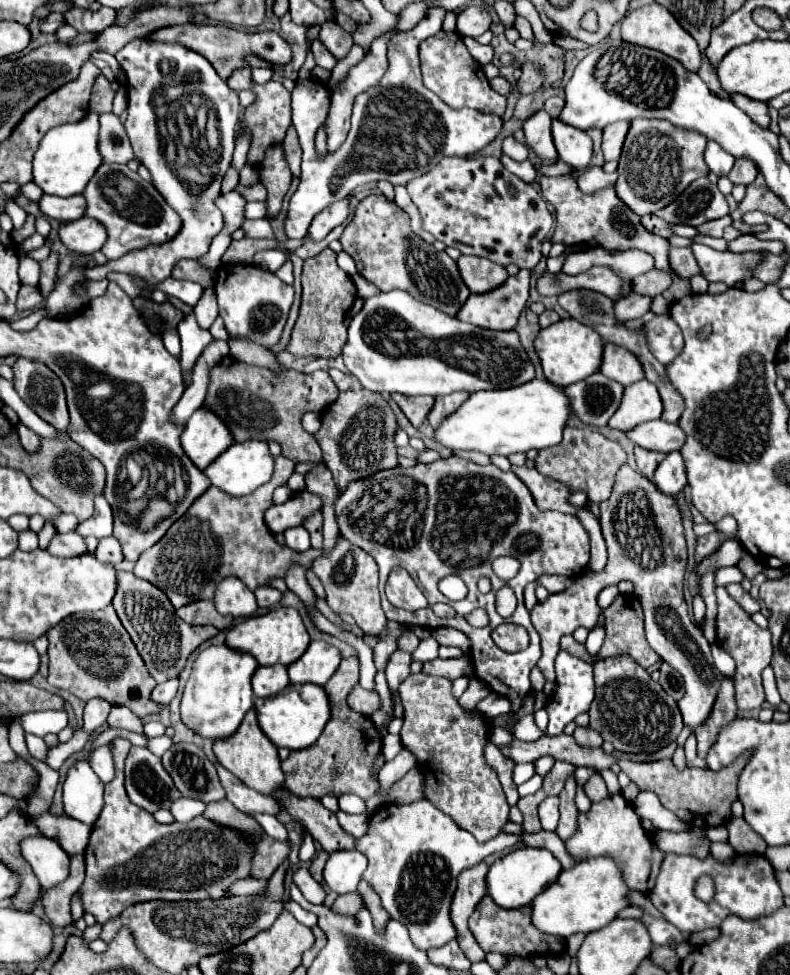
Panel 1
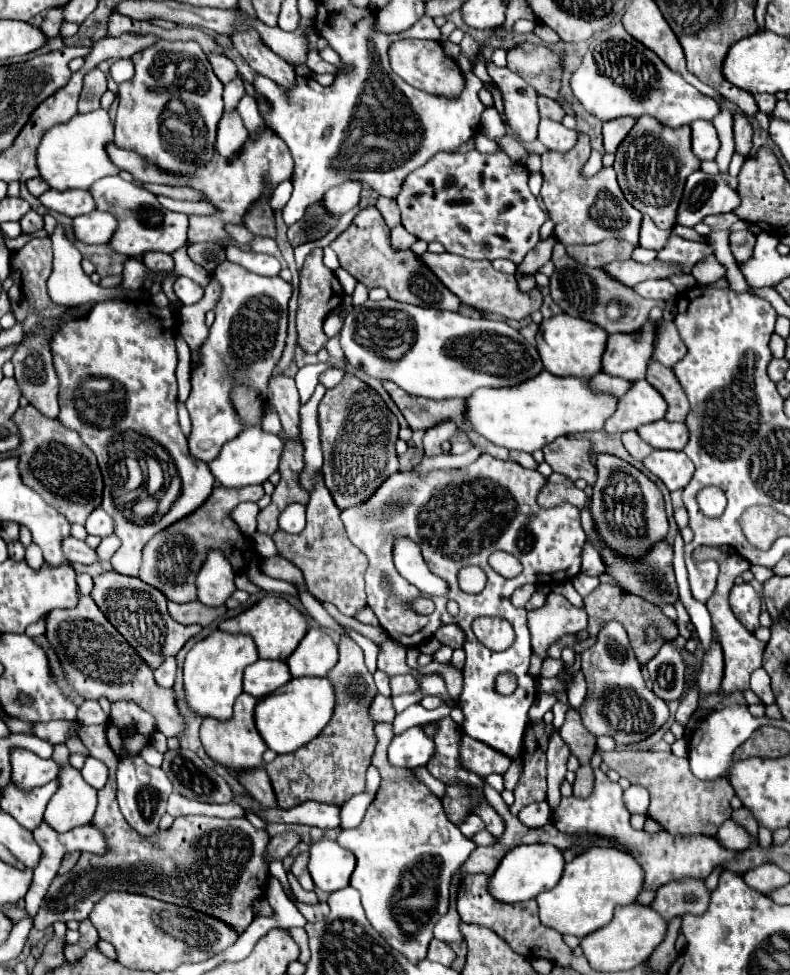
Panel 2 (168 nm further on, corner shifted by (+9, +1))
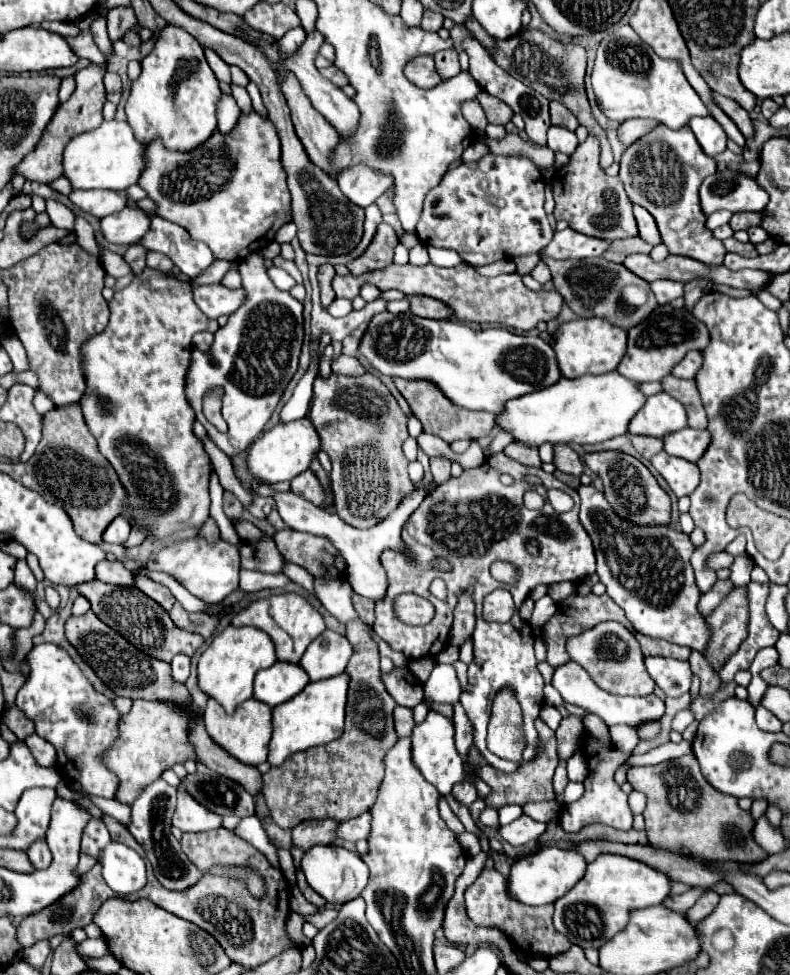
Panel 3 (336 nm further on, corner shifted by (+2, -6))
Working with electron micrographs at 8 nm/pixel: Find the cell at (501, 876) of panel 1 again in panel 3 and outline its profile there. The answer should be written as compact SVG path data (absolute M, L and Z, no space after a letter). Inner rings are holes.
M557 846L541 848L537 854L531 854L527 858L513 862L511 874L509 874L509 894L515 900L525 902L529 906L551 904L561 896L565 896L565 892L571 890L583 878L585 866L587 866L585 858L575 850L569 850L569 848L565 850Z

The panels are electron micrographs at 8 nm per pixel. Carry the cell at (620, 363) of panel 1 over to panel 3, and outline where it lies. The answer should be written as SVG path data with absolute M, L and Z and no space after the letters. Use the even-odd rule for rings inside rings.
M663 304L657 306L649 318L629 330L629 348L617 372L621 372L625 378L631 378L633 382L661 382L689 350L705 350L707 344L709 332L705 324L697 322L697 318L693 318L693 314L685 308Z

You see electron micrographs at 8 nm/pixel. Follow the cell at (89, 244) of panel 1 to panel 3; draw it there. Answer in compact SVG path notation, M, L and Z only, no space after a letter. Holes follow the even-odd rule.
M127 206L117 214L109 214L101 220L101 230L109 242L115 244L137 244L149 230L151 218L145 210Z

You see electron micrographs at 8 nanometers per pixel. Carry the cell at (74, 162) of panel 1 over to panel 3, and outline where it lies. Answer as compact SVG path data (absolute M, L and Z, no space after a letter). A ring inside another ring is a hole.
M103 122L97 130L75 136L63 154L63 174L71 180L73 188L107 188L125 190L137 184L145 170L145 148L147 144L137 142L127 122Z

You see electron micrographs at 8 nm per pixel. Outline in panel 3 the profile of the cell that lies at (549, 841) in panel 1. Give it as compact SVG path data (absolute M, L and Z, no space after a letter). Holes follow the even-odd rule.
M463 832L463 834L457 834L457 842L459 846L469 854L477 854L479 852L479 838L475 834L469 834L469 832Z

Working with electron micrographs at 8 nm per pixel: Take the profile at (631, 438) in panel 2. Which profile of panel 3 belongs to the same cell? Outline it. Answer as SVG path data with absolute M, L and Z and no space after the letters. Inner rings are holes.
M629 434L629 438L631 438L635 450L637 450L641 456L645 456L647 460L649 460L651 456L655 456L657 452L663 450L663 440L661 440L661 438L653 438L653 436L635 436L635 434Z

